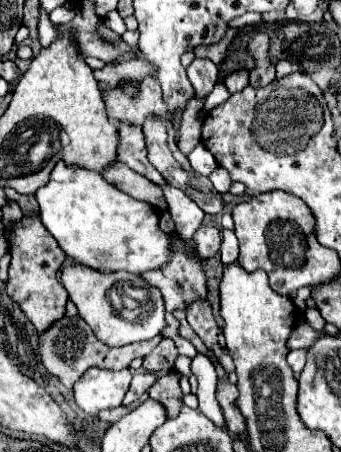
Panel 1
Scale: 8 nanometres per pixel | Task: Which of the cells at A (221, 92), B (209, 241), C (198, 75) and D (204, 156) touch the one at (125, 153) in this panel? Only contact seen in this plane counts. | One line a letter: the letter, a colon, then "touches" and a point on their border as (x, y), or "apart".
A: apart
B: apart
C: apart
D: apart

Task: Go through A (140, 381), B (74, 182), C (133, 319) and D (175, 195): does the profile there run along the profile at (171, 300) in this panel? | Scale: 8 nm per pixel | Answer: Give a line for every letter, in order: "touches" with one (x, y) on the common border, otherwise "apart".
A: apart
B: touches (169, 261)
C: touches (158, 289)
D: touches (182, 237)

